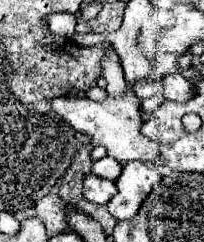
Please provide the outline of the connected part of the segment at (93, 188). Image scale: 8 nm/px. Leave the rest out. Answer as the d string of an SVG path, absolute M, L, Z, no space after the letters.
M90 174L90 176L86 176L82 192L84 192L88 202L108 204L112 200L112 196L116 194L116 184L110 182L110 180L104 180L104 178L98 178L98 176Z

